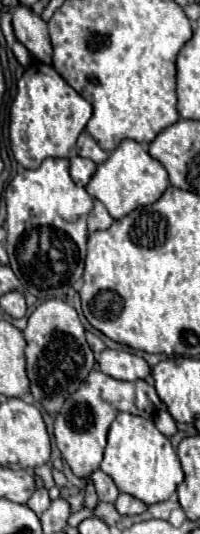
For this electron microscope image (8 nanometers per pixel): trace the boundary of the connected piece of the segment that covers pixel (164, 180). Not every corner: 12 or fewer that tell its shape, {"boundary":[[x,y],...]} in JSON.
{"boundary":[[123,139],[85,189],[113,219],[153,205],[163,165]]}

